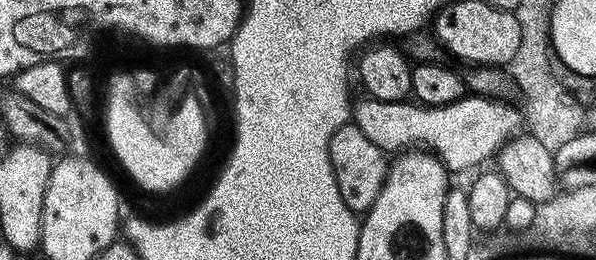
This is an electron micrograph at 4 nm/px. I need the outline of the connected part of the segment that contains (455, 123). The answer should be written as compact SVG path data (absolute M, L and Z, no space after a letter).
M466 95L446 105L419 105L409 99L387 103L371 96L364 100L352 106L351 117L375 147L383 151L420 147L436 156L453 175L481 167L476 165L498 154L523 125L522 114L517 109L504 105L504 100L480 95Z

